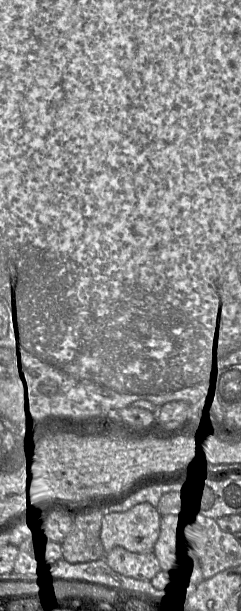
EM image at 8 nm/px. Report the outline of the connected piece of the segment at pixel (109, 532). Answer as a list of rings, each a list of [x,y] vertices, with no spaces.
[[[144,502],[125,511],[105,513],[100,540],[105,554],[117,546],[134,553],[149,553],[153,552],[159,531],[159,512]]]

